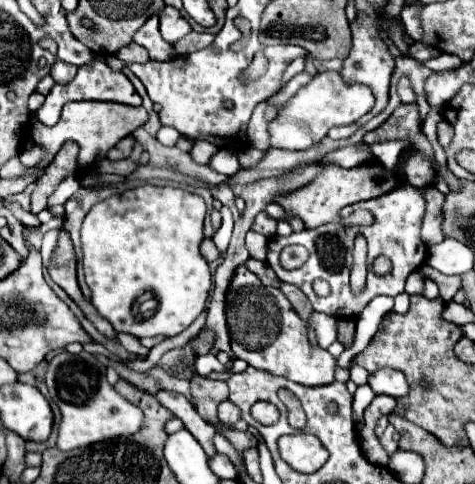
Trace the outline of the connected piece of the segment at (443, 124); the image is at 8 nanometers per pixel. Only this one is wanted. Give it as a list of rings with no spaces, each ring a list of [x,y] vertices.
[[[445,119],[439,121],[439,125],[437,125],[437,137],[439,137],[439,143],[441,143],[443,147],[447,147],[449,141],[453,139],[453,129],[451,129],[451,125],[449,125]]]

